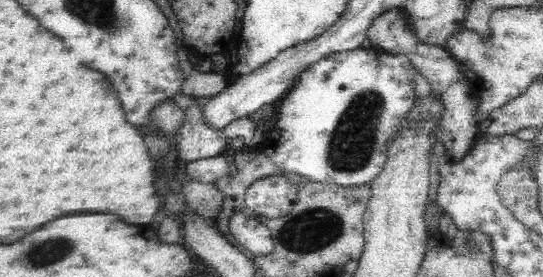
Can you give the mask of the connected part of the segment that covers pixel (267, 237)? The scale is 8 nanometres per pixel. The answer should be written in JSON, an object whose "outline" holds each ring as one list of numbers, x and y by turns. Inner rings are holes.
{"outline":[[244,213,231,215,229,229,234,243,252,255,266,256,274,250,276,242,268,227]]}

